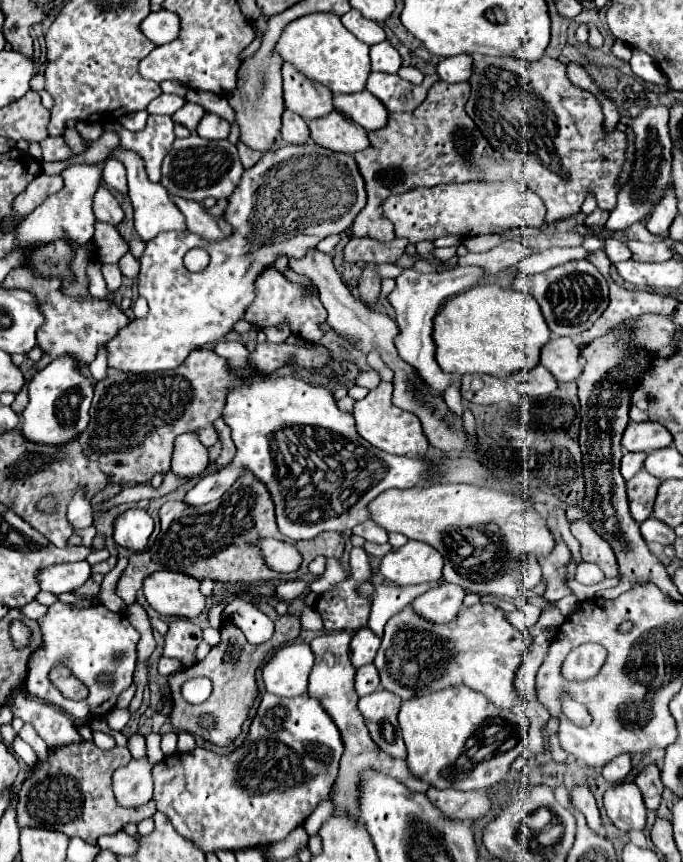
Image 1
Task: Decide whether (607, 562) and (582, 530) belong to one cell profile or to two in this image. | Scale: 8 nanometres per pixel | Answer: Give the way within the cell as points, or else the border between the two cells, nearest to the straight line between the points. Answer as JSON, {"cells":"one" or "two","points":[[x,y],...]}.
{"cells":"one","points":[[599,545]]}

